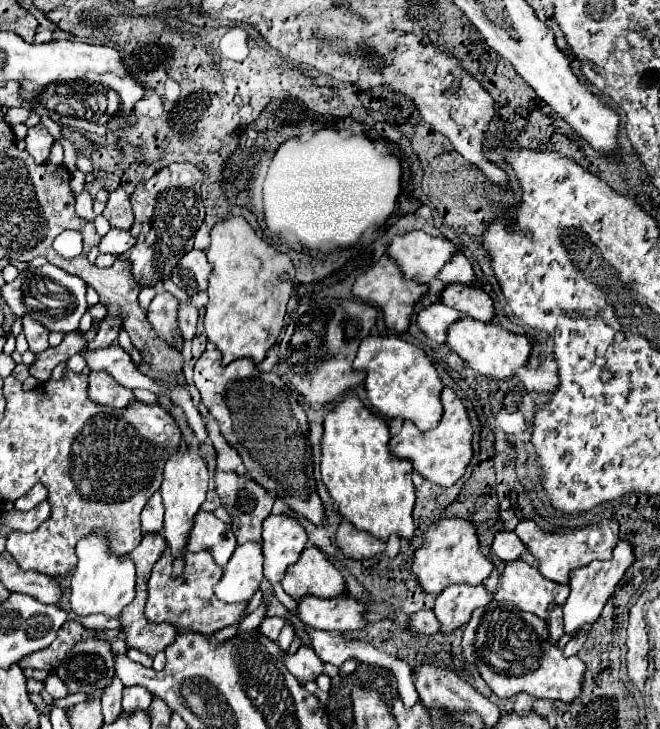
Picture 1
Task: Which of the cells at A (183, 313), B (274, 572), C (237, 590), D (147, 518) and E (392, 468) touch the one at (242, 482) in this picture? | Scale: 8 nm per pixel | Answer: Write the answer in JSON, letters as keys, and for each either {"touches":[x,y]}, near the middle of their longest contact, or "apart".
{"A":"apart","B":{"touches":[261,526]},"C":{"touches":[249,540]},"D":"apart","E":"apart"}

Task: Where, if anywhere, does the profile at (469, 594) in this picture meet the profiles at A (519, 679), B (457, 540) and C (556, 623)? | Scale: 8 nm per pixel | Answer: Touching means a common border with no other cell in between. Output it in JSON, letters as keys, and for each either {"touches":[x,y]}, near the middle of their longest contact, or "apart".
{"A":{"touches":[474,610]},"B":{"touches":[459,582]},"C":"apart"}

